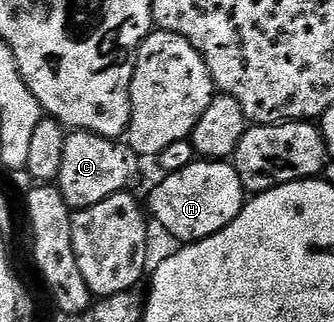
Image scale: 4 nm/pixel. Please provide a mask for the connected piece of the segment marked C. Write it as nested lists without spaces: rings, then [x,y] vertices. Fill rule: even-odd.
[[[73,130],[66,135],[63,166],[59,170],[55,184],[61,189],[70,209],[95,206],[95,202],[103,202],[103,198],[111,198],[111,194],[126,191],[137,172],[137,164],[139,157],[129,149],[128,143],[118,142],[94,132]]]

